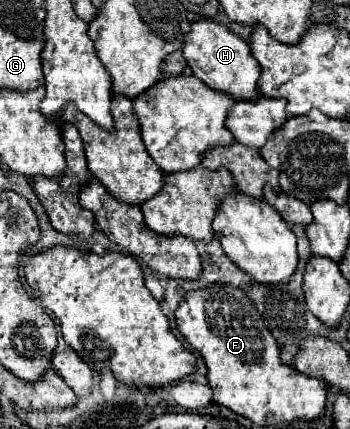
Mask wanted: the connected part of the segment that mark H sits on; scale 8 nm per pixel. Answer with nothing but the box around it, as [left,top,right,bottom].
[182,20,260,102]

